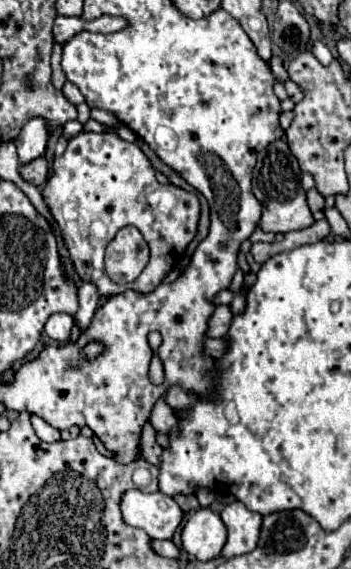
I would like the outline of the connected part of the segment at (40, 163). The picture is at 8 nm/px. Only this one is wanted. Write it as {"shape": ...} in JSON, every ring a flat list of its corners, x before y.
{"shape":[[37,158,29,164,23,164,19,168,19,174,25,182,33,184,33,186,41,186,47,180,47,160,45,158]]}

